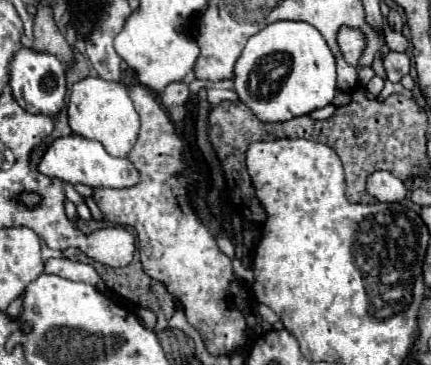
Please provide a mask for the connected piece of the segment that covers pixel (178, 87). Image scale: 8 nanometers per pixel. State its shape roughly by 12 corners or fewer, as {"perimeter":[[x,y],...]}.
{"perimeter":[[170,83],[160,101],[164,107],[184,105],[188,85]]}

